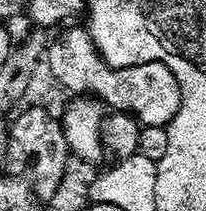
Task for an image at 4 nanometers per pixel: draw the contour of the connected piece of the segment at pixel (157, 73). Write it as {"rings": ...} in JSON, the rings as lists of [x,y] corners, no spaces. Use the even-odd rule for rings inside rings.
{"rings":[[[85,26],[70,27],[48,47],[50,75],[74,97],[93,97],[111,112],[134,116],[142,127],[166,127],[180,109],[180,85],[163,63],[145,63],[135,67],[110,67],[90,40]],[[150,74],[150,83],[146,83]]]}

